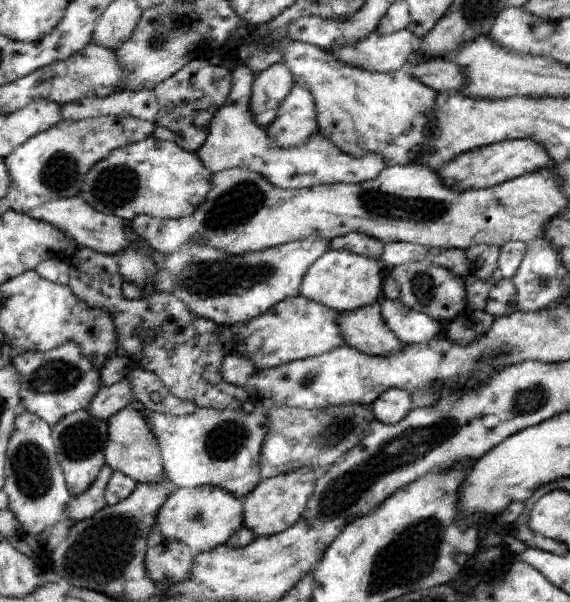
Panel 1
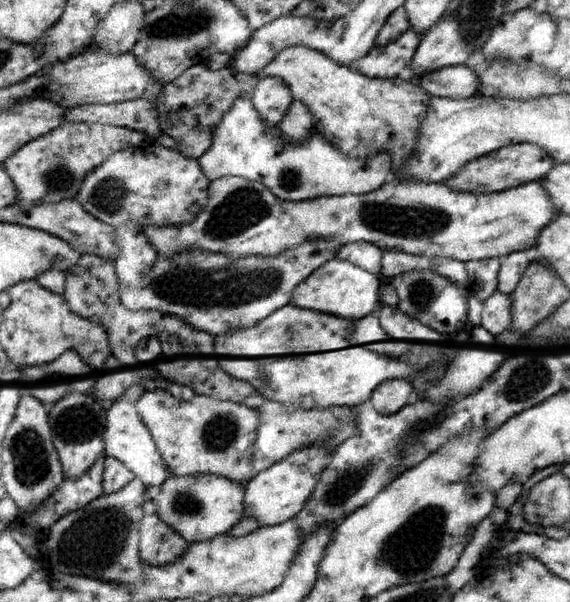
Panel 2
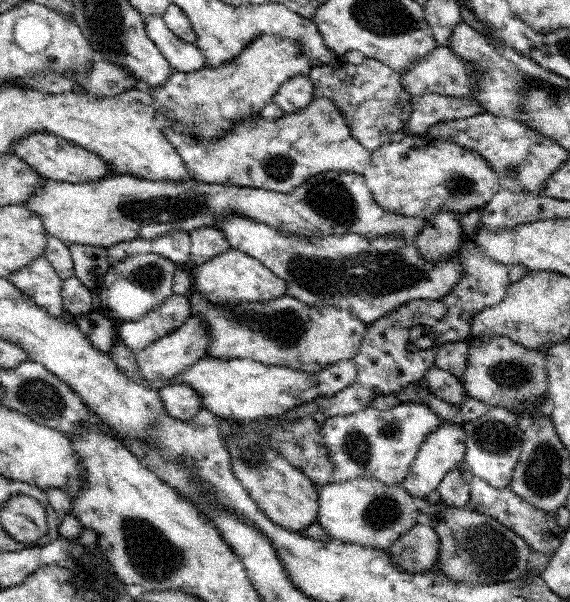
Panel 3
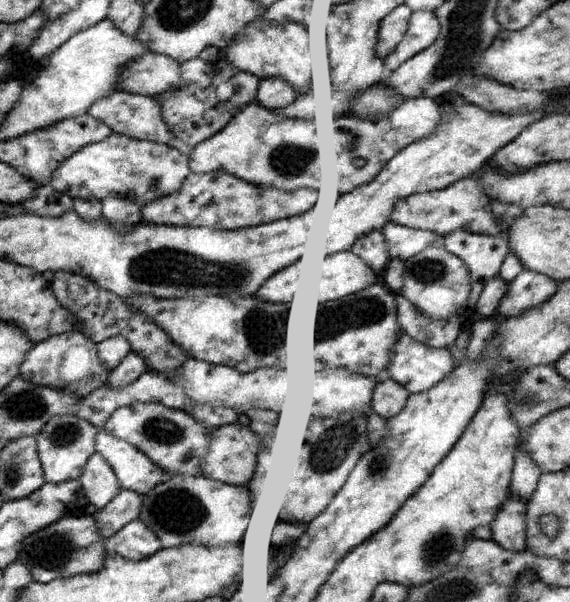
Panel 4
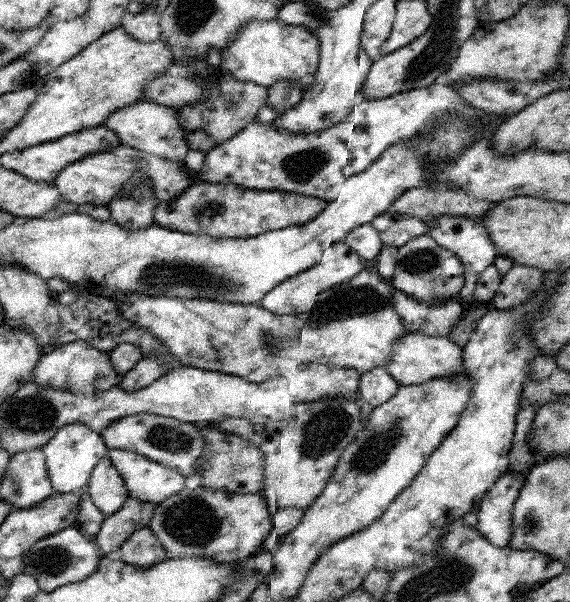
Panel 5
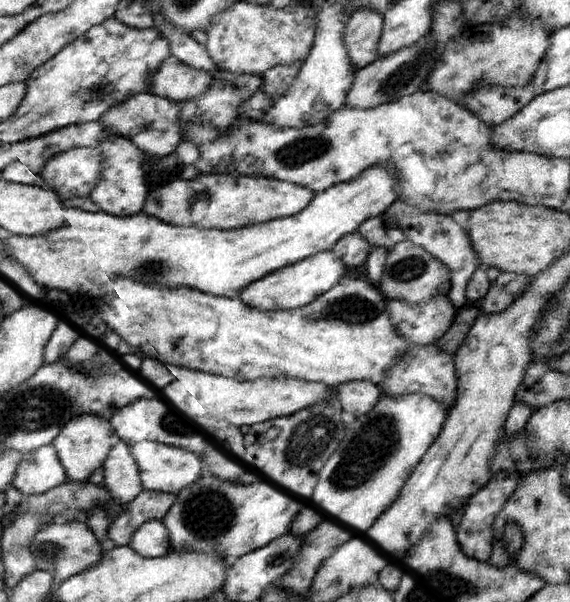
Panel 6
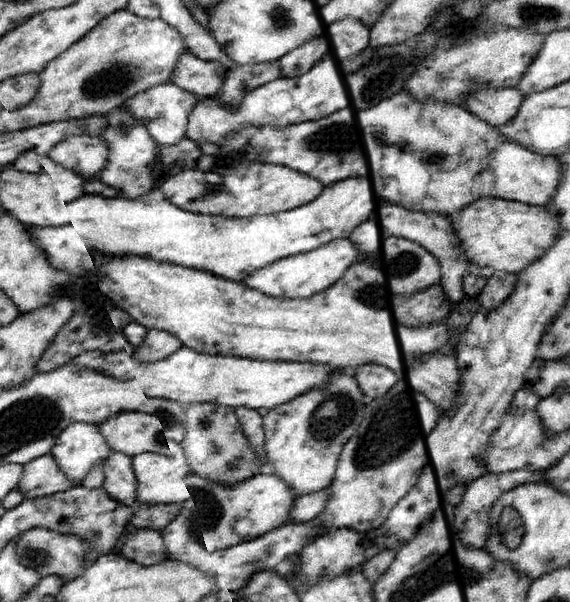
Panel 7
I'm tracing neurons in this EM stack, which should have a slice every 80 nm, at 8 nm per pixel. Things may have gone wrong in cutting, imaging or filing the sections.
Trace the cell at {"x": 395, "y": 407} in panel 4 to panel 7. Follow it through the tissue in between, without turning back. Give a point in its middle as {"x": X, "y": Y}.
{"x": 376, "y": 379}

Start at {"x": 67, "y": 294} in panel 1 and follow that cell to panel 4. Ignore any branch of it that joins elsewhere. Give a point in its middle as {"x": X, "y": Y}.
{"x": 24, "y": 298}

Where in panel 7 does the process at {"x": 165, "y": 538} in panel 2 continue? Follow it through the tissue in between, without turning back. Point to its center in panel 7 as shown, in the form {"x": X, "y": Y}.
{"x": 148, "y": 547}

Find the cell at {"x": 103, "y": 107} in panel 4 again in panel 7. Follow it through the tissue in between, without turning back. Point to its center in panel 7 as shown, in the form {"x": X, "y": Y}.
{"x": 165, "y": 110}

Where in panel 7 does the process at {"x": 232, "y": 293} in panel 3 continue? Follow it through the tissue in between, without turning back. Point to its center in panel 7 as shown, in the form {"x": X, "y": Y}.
{"x": 304, "y": 275}

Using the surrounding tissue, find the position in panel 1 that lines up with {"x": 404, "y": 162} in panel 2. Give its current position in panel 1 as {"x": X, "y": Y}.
{"x": 404, "y": 152}

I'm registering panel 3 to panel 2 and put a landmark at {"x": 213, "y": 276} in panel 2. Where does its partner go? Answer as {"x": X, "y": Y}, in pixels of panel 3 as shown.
{"x": 356, "y": 265}

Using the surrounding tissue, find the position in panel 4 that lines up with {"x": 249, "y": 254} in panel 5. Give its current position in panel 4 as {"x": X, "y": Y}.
{"x": 239, "y": 245}

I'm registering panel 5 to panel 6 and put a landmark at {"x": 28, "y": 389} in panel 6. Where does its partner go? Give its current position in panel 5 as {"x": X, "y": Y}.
{"x": 16, "y": 397}

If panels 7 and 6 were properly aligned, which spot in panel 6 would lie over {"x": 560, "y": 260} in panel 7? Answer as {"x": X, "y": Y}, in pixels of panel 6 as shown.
{"x": 563, "y": 264}

